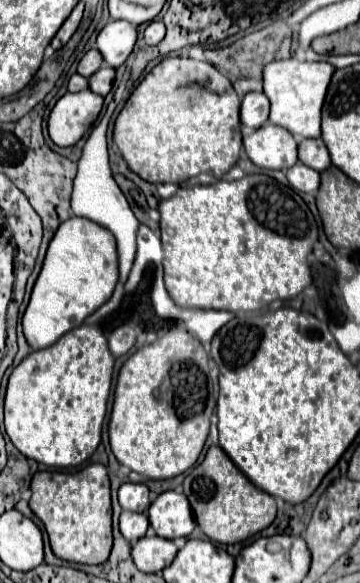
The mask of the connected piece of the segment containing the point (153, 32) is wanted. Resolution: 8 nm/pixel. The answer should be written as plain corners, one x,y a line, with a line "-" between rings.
151,21
149,27
145,29
145,41
147,41
149,45
157,45
157,43
163,41
165,31
167,31
167,29
165,29
165,23
163,23
163,21

